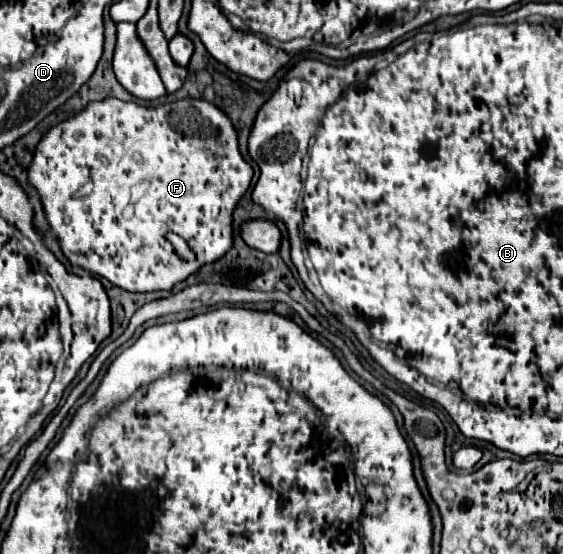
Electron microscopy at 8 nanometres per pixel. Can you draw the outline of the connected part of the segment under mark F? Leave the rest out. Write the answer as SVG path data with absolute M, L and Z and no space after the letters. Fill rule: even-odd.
M108 97L100 103L90 103L86 109L82 109L78 115L74 115L68 121L62 121L54 129L50 129L42 141L36 147L36 155L32 161L32 167L28 171L30 183L38 189L42 195L44 211L48 217L50 227L54 229L56 237L60 239L60 247L64 255L70 259L70 263L88 269L94 275L106 277L110 283L126 289L126 291L158 291L158 289L172 289L178 281L184 281L188 275L198 271L204 263L220 259L230 247L232 247L232 211L238 203L238 199L244 195L244 191L250 185L252 179L252 167L242 159L238 151L238 137L232 129L230 119L212 103L208 101L196 101L196 99L182 99L170 105L160 107L142 107L136 103L124 103L120 99ZM166 233L176 233L184 237L188 247L194 251L194 261L184 261L174 253L174 247L164 239Z

